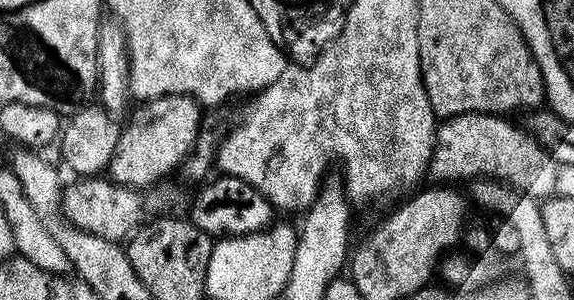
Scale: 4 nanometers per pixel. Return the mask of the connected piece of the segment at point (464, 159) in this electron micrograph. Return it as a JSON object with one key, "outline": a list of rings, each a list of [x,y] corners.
{"outline":[[[459,114],[443,119],[436,127],[431,177],[475,180],[487,176],[506,182],[531,198],[543,200],[549,197],[556,188],[558,165],[555,159],[539,142],[537,135],[506,119],[499,114]]]}

